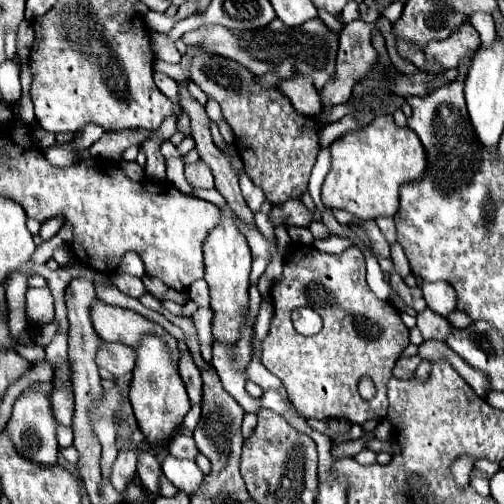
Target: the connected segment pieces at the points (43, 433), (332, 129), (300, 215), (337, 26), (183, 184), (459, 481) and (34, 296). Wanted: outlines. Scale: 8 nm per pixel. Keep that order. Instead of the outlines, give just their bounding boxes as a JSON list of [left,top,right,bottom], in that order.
[[7,388,59,464],[319,116,357,148],[271,198,321,226],[318,9,344,34],[167,158,193,194],[451,456,473,488],[27,288,53,328]]

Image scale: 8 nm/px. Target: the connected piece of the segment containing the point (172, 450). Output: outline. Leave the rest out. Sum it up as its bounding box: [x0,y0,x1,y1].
[167,434,197,458]

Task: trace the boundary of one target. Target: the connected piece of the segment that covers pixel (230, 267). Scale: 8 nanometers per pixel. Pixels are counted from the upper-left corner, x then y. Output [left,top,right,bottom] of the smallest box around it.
[203,208,251,344]

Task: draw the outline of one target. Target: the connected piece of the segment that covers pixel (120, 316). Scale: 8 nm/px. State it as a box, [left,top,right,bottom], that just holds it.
[89,298,179,360]

